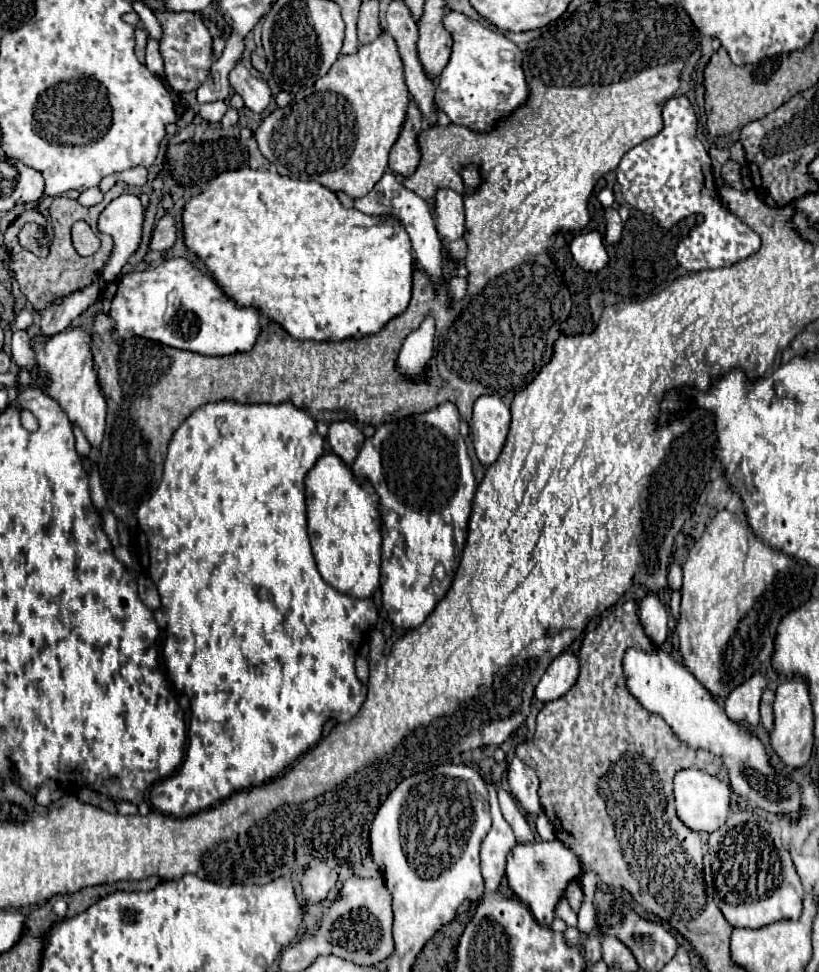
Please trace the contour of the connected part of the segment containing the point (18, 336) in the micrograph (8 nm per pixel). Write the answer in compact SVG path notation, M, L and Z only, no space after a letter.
M17 330L13 334L13 360L21 368L33 368L35 366L35 352L31 336L25 330Z

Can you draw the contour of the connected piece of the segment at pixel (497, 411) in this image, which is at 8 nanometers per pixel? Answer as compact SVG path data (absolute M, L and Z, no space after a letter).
M485 394L475 400L473 418L469 422L477 458L487 468L497 460L503 450L511 424L509 408L497 394Z

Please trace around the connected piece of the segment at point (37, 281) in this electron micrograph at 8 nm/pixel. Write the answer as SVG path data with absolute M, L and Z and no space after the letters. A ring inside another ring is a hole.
M117 182L117 184L115 184L115 186L113 186L113 188L111 188L111 190L109 190L109 192L107 192L107 194L105 194L105 198L103 198L103 202L101 202L101 204L97 204L97 206L91 206L91 208L83 208L83 206L79 206L79 204L77 204L77 200L69 200L69 198L65 198L65 196L57 196L57 198L55 198L55 200L53 200L53 204L51 204L51 210L55 210L55 212L53 212L53 224L55 224L55 236L53 236L53 240L51 240L51 244L49 244L49 256L45 256L45 258L37 258L37 256L35 256L35 254L33 254L33 252L29 252L29 250L25 250L25 248L23 248L23 246L21 246L21 244L19 244L19 242L17 242L17 234L19 234L19 226L21 226L21 224L23 224L23 220L15 220L15 222L13 222L13 224L11 224L11 226L9 226L9 228L7 228L7 232L5 232L5 248L7 248L7 252L9 252L9 258L11 258L11 262L9 262L9 266L7 266L7 268L9 268L9 272L11 272L11 274L13 274L13 276L15 276L15 280L17 280L17 282L19 282L19 288L21 288L21 292L23 292L23 294L25 294L25 296L27 296L27 300L29 300L29 302L31 302L31 306L33 306L33 308L35 308L35 310L37 310L37 312L43 312L43 310L45 310L45 308L49 308L49 306L51 306L51 304L53 304L53 302L55 302L55 300L59 300L59 298L65 298L65 296L69 296L69 294L73 294L73 292L77 292L77 290L81 290L81 288L85 288L85 286L89 286L89 284L91 284L91 282L93 282L93 278L97 278L97 276L99 276L99 274L101 274L101 270L103 270L103 266L105 266L105 262L107 262L107 258L109 258L109 256L111 256L111 250L113 250L113 238L111 238L111 236L107 236L107 234L97 234L97 216L99 216L99 212L101 212L101 210L103 210L103 208L105 208L105 206L107 206L107 204L109 204L109 202L111 202L111 200L113 200L113 198L117 198L117 196L121 196L121 194L123 194L123 192L125 192L125 182ZM77 220L85 220L85 222L87 222L87 224L89 224L89 226L91 226L91 228L93 228L93 230L95 230L95 234L97 234L97 236L99 236L99 240L101 240L101 250L97 250L97 252L95 252L95 256L87 256L87 258L83 258L83 256L79 256L79 254L75 254L75 250L73 250L73 244L71 244L71 234L69 234L69 230L71 230L71 224L73 224L73 222L77 222Z

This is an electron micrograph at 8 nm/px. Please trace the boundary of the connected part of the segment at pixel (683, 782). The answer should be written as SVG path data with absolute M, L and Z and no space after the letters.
M697 768L679 770L673 778L673 796L675 796L675 808L679 820L693 832L715 832L725 824L727 812L729 812L729 798L731 788L721 782L715 776L709 776L707 772L701 772Z

